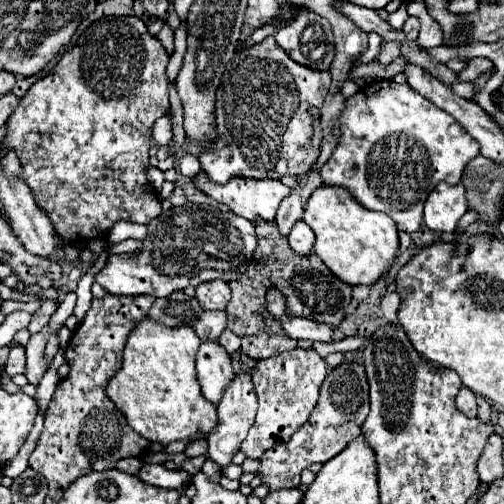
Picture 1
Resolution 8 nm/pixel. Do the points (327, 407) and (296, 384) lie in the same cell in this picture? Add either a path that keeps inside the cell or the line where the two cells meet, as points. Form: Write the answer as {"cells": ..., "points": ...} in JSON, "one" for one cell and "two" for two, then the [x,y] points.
{"cells":"two","points":[[284,443],[289,442],[292,436],[310,417],[314,406],[318,403],[320,388],[326,379],[327,371]]}

